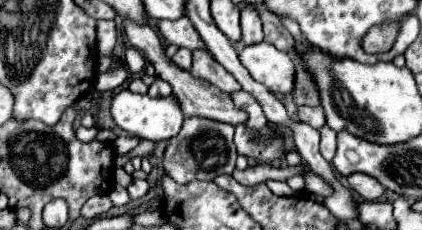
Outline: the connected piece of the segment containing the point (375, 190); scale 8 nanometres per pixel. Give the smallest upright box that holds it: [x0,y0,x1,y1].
[347,173,385,201]

